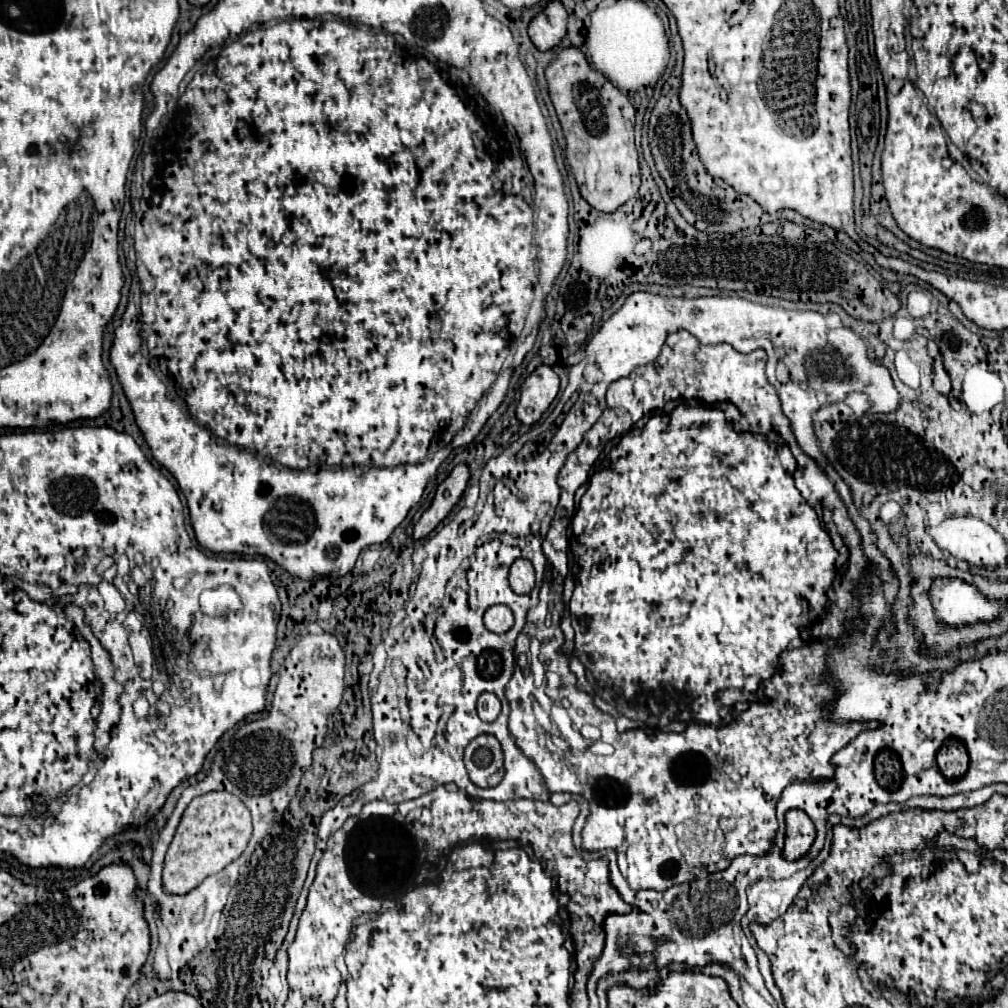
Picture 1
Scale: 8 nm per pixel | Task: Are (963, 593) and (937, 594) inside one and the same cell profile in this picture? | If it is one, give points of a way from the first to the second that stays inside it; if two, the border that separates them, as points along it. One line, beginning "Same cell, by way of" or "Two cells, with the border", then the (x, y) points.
Same cell, by way of (950, 594)

